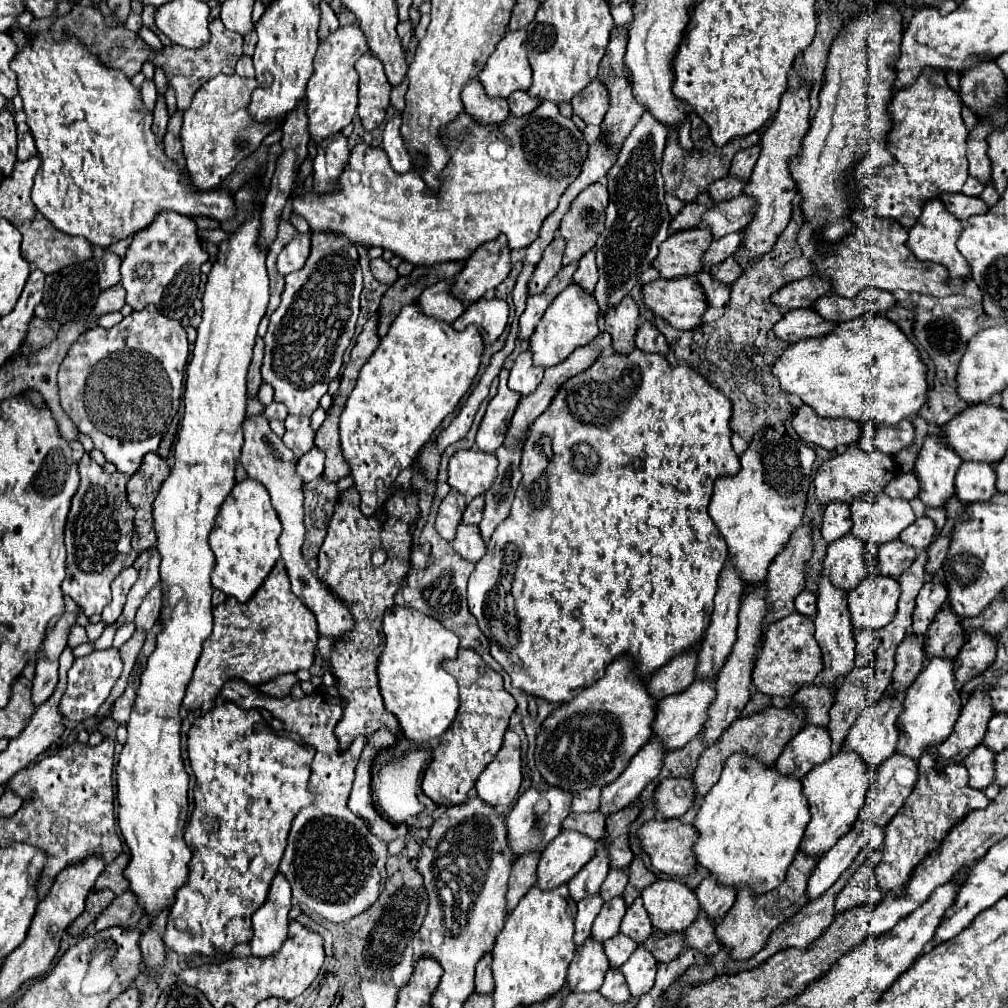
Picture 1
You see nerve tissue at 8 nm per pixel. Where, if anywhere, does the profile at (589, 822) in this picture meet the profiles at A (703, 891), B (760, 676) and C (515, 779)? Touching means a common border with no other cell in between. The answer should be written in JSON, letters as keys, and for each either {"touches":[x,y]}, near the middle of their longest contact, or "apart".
{"A":"apart","B":"apart","C":"apart"}

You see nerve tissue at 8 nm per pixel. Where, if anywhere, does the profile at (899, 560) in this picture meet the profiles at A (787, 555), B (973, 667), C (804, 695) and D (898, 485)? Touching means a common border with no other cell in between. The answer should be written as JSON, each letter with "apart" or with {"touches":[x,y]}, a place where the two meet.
{"A":"apart","B":"apart","C":"apart","D":"apart"}

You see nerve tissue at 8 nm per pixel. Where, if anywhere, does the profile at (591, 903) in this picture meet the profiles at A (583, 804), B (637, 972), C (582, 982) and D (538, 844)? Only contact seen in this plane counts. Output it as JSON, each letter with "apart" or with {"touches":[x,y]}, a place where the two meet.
{"A":"apart","B":"apart","C":{"touches":[583,941]},"D":"apart"}

